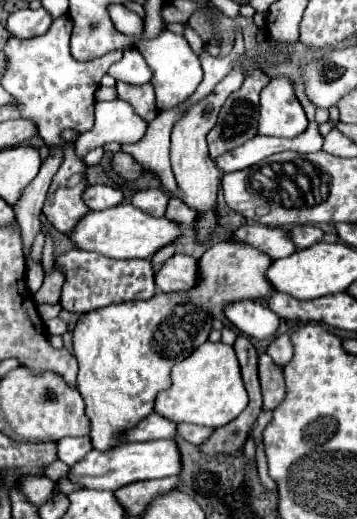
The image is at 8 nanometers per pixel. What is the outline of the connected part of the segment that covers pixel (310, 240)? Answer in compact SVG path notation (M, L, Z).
M294 226L292 228L292 240L296 248L310 248L322 240L324 232L318 226Z

